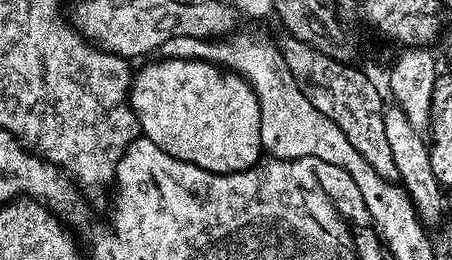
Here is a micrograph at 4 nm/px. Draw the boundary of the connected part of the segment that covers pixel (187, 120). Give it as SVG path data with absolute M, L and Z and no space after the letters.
M205 58L193 60L158 59L154 64L149 64L146 68L139 69L138 72L136 69L135 75L131 80L129 104L133 107L133 113L137 116L137 126L140 135L144 139L155 142L155 146L159 146L159 150L171 154L171 158L179 158L183 162L194 164L208 172L242 172L250 168L253 164L258 163L263 156L263 149L261 147L261 111L259 110L257 96L254 94L253 88L249 85L248 80L236 71L226 70L216 63L214 63L215 65L208 64Z

